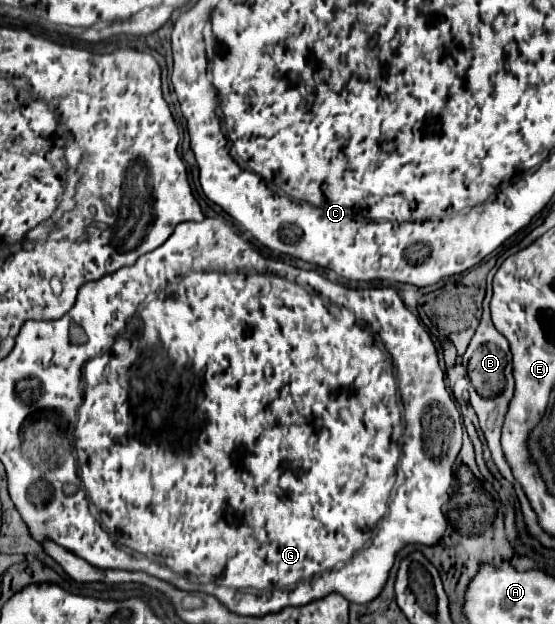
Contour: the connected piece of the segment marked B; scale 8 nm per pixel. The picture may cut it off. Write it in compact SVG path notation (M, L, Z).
M488 309L484 311L480 325L468 345L468 351L464 353L464 361L466 361L466 371L470 377L470 385L472 385L472 393L470 393L470 403L480 419L480 427L486 435L488 447L492 451L492 459L498 465L500 473L514 485L514 475L512 469L504 457L504 451L500 447L500 435L502 435L502 423L504 417L508 413L508 405L512 401L514 395L514 377L512 377L512 353L508 347L506 337L492 325L490 321L490 313Z

